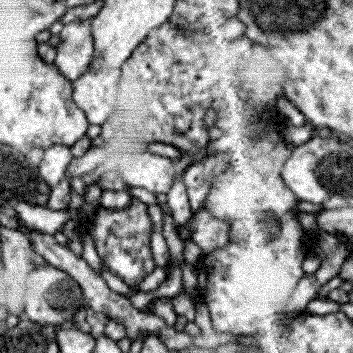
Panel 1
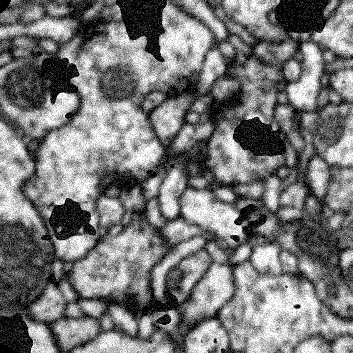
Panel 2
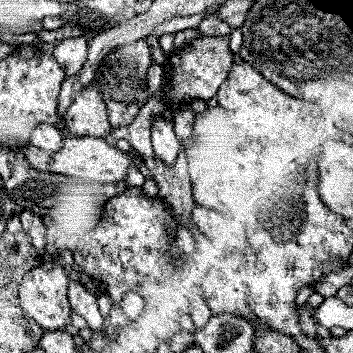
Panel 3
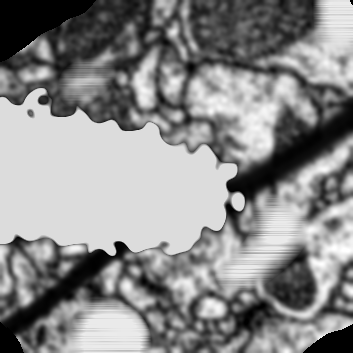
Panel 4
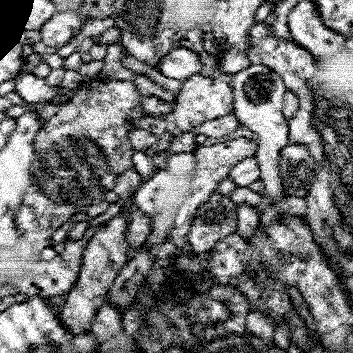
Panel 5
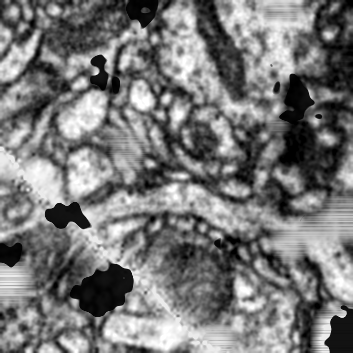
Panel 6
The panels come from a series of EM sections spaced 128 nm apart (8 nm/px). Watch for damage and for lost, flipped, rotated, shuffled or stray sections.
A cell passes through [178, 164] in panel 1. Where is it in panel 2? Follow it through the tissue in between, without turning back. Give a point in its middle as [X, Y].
[199, 206]

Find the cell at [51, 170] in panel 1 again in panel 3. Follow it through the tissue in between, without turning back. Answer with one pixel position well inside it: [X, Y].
[47, 138]

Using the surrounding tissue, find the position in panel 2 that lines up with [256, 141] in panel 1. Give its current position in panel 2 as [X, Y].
[91, 161]

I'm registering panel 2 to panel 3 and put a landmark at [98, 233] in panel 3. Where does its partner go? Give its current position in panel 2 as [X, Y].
[265, 164]

